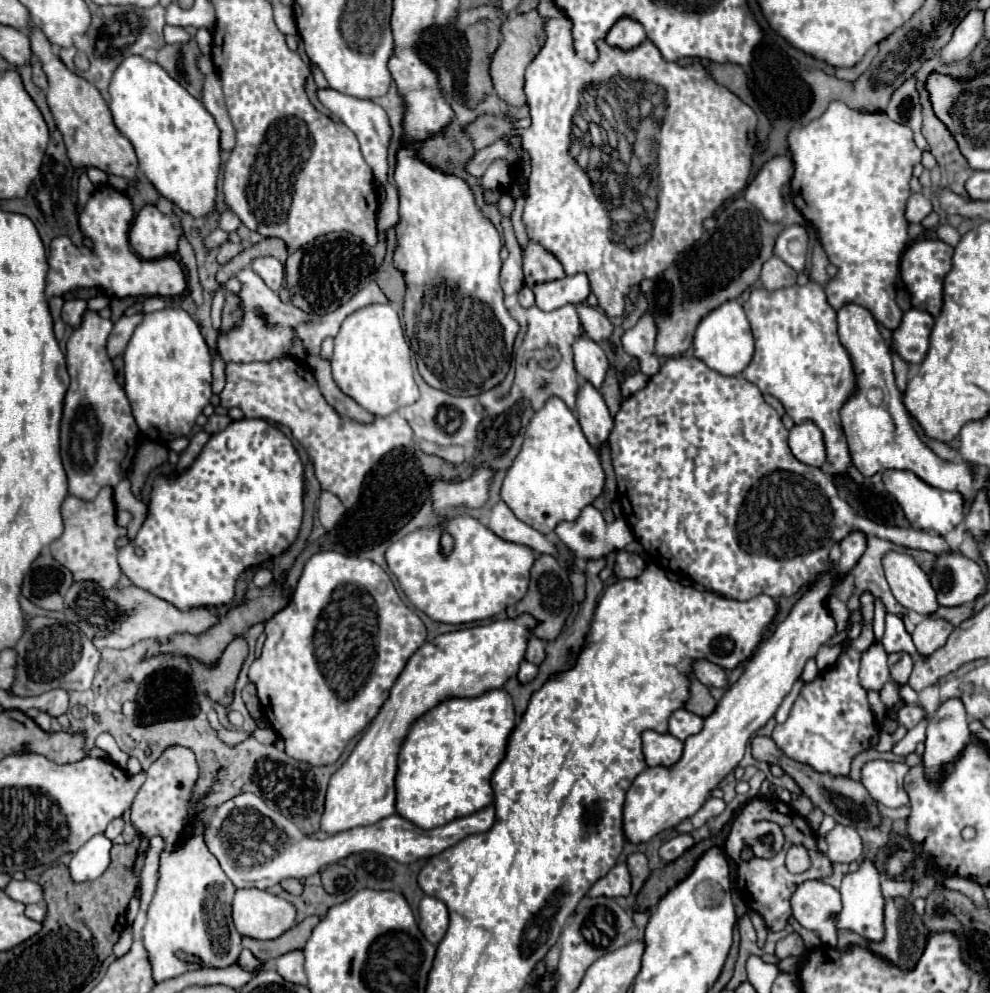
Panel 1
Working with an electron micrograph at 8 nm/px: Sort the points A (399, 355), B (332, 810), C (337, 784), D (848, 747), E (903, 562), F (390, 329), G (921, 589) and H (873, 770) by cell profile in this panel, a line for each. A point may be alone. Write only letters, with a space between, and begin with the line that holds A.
A F
B C
D
E G
H

